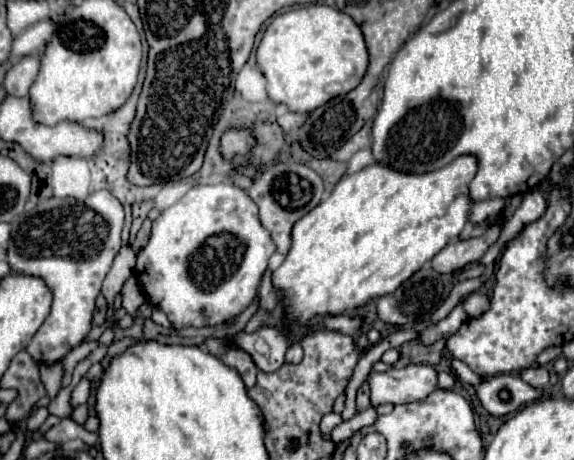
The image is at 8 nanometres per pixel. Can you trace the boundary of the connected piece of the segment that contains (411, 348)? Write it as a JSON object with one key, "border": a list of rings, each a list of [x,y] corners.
{"border":[[[406,342],[402,346],[402,352],[400,352],[400,360],[394,364],[396,368],[398,366],[408,366],[408,364],[438,364],[440,356],[442,356],[442,348],[444,348],[444,342],[436,342],[432,346],[422,346],[420,342]]]}

